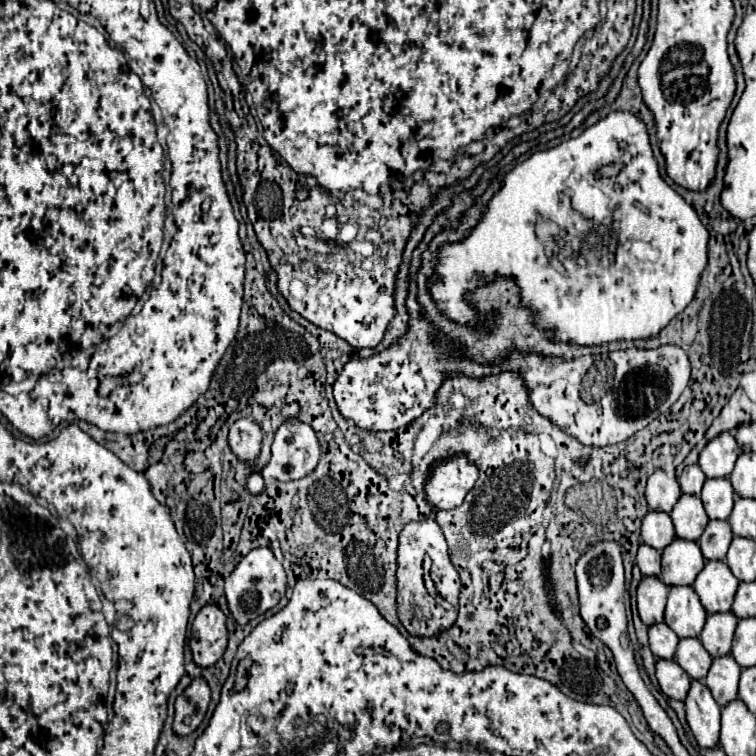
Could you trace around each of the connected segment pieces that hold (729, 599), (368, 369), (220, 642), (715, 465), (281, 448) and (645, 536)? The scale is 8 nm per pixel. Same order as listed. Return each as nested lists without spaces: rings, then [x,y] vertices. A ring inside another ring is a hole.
[[[706,562],[704,570],[694,582],[694,592],[698,594],[702,606],[708,614],[730,612],[738,590],[738,580],[726,566],[726,562]]]
[[[406,332],[396,342],[392,342],[386,350],[372,354],[370,358],[350,360],[344,366],[338,380],[334,382],[334,398],[336,398],[342,418],[352,420],[362,430],[370,430],[370,432],[398,430],[402,426],[408,426],[410,422],[414,422],[416,418],[420,418],[426,410],[430,410],[434,406],[436,392],[444,384],[444,380],[450,376],[450,372],[454,372],[458,376],[468,376],[468,378],[488,378],[494,374],[502,374],[500,370],[494,370],[488,366],[474,368],[470,364],[456,364],[456,360],[432,360],[432,364],[428,364],[428,360],[424,360],[424,352],[412,352],[412,360],[408,360],[408,332]]]
[[[214,604],[204,606],[192,624],[192,636],[190,636],[190,648],[194,662],[200,668],[214,666],[222,654],[226,652],[226,616],[222,610]]]
[[[722,432],[700,452],[700,468],[706,478],[728,478],[740,454],[742,450],[736,444],[734,436],[730,432]]]
[[[298,420],[284,422],[272,442],[272,458],[260,472],[266,480],[300,480],[310,474],[320,456],[320,444],[314,430]]]
[[[648,512],[642,520],[642,542],[662,552],[676,538],[672,520],[666,512]]]

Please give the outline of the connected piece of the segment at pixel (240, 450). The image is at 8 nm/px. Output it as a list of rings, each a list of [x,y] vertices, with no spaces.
[[[240,418],[230,426],[230,436],[228,436],[230,448],[236,456],[242,460],[248,460],[254,464],[254,460],[260,454],[260,442],[262,442],[262,430],[260,426],[254,424],[250,418]]]

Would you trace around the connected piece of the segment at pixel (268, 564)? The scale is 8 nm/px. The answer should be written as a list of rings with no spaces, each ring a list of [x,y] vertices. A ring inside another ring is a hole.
[[[254,548],[238,562],[234,572],[228,576],[224,592],[226,592],[226,600],[228,600],[232,618],[236,620],[236,624],[246,626],[254,616],[262,616],[270,608],[274,608],[280,602],[280,598],[284,596],[284,592],[286,592],[284,568],[274,558],[270,548]]]

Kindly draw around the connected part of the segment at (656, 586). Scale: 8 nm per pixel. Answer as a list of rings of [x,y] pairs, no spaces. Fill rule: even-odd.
[[[642,578],[638,586],[638,614],[646,626],[660,624],[664,620],[664,604],[668,586],[658,578]]]

